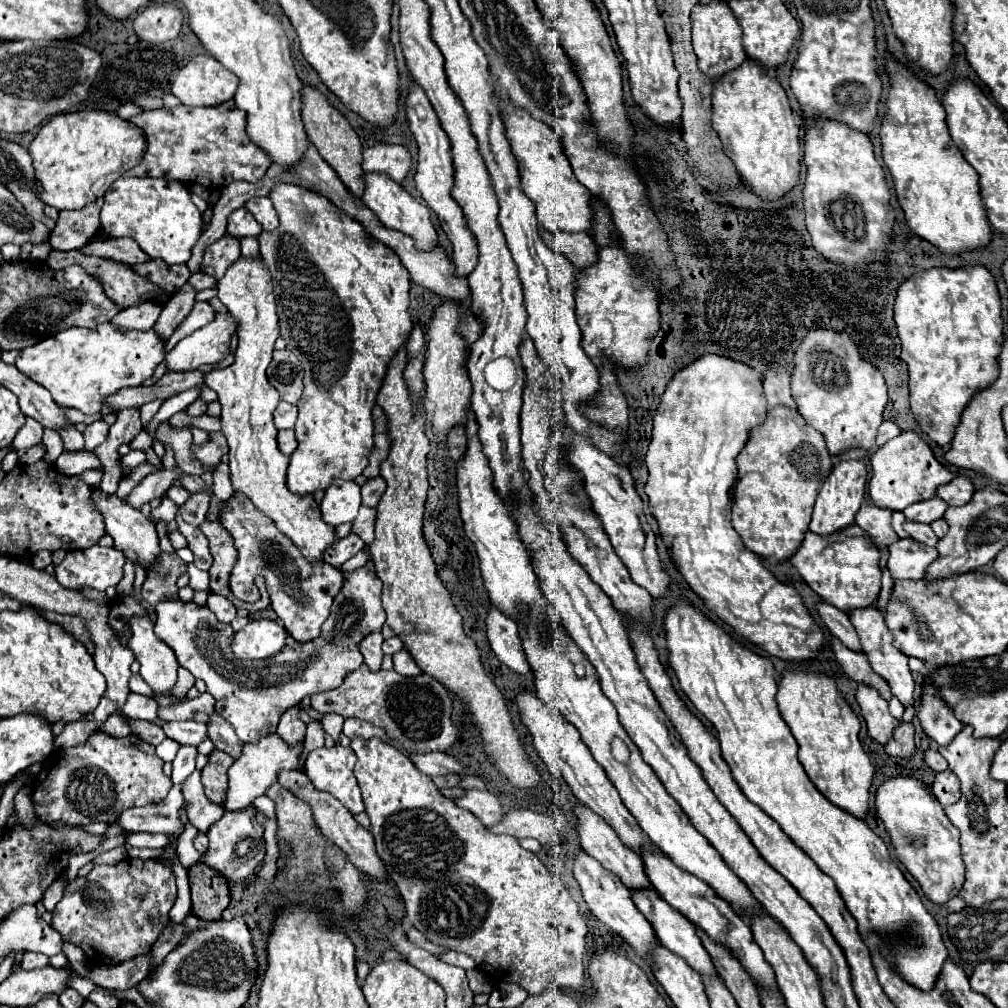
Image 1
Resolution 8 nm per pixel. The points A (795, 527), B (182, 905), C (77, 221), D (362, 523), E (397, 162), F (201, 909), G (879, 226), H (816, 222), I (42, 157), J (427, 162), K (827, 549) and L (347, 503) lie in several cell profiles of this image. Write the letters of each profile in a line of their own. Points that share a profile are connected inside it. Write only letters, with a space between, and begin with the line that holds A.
A
B
C
D
E
F
G H
I
J
K
L

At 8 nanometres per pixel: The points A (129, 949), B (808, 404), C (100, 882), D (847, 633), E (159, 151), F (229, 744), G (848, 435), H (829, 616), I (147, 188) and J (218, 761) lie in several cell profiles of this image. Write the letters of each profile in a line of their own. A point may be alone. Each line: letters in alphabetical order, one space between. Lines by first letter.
A C
B G
D H
E
F
I
J

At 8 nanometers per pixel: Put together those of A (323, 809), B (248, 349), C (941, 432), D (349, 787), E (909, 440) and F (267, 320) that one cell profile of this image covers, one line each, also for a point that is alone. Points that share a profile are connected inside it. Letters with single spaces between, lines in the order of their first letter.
A
B F
C
D
E

